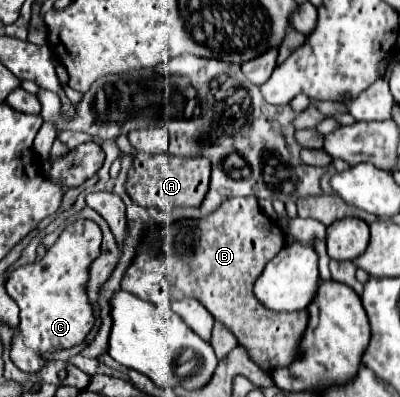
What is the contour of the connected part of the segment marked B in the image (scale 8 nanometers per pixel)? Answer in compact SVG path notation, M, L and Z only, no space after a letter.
M254 196L232 198L206 220L180 220L168 228L150 228L122 280L122 288L154 306L196 298L238 338L250 360L268 372L276 366L288 366L296 358L300 338L308 326L306 310L272 312L252 292L256 278L282 246L282 228L276 220L262 214Z

